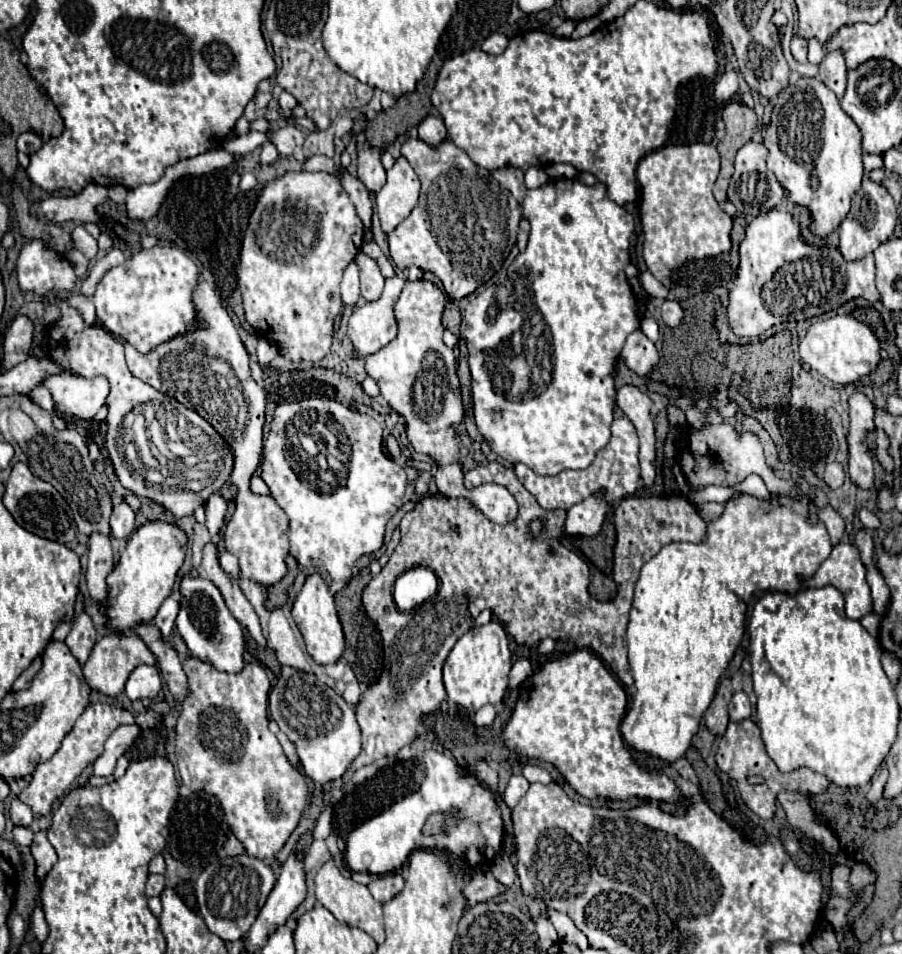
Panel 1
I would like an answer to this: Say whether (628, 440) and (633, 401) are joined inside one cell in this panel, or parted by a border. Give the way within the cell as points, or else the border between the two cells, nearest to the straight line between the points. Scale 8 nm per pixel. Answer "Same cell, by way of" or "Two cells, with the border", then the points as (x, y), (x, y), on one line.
Two cells, with the border (620, 414), (626, 415), (626, 417), (628, 417), (628, 419), (632, 421), (639, 437), (639, 462), (641, 467), (642, 480), (641, 486)

